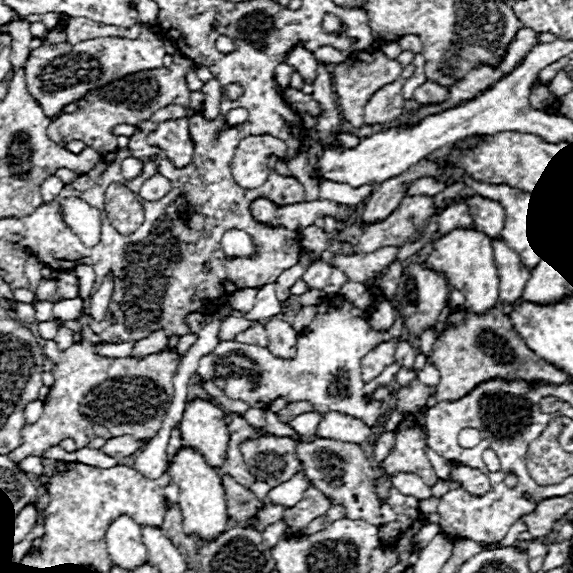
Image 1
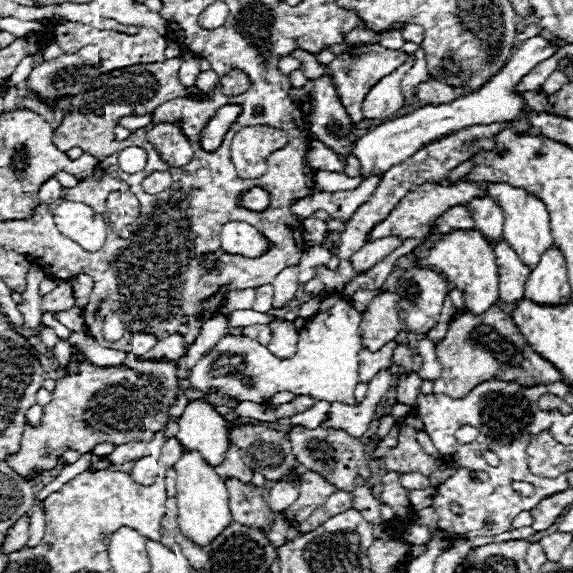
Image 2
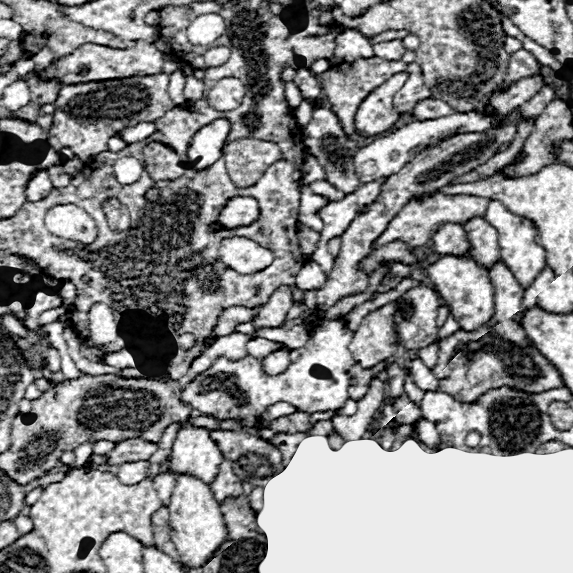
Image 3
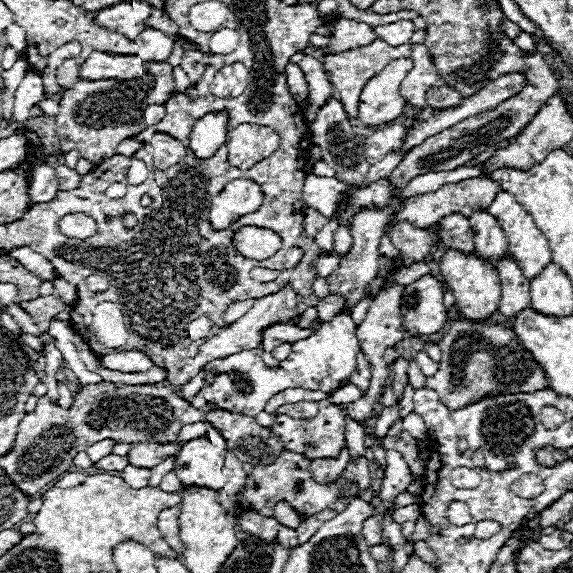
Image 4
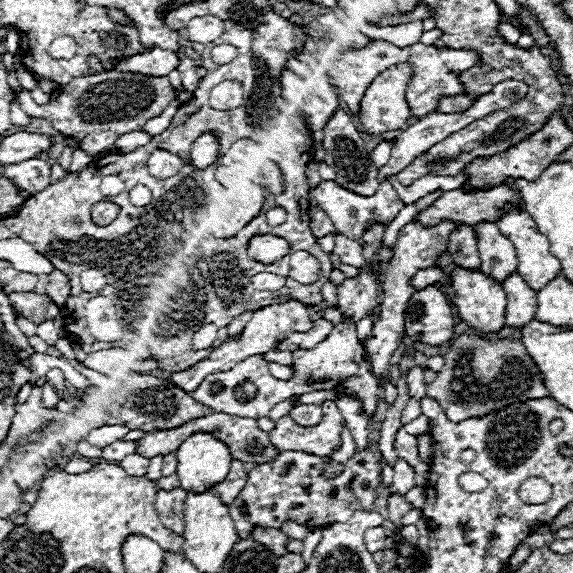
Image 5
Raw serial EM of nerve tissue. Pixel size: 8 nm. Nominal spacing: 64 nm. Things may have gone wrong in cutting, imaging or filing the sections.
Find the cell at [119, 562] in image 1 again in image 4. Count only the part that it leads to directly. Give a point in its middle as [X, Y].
[137, 565]

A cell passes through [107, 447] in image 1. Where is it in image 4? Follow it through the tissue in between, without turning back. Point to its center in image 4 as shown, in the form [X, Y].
[144, 455]

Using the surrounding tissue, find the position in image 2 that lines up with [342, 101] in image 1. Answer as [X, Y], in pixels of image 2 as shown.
[341, 94]

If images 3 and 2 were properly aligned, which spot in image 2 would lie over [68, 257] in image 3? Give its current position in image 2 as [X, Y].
[76, 258]

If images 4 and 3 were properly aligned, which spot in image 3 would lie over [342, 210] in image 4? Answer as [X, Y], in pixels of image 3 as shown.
[337, 225]

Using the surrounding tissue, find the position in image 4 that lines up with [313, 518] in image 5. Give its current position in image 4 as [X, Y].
[308, 513]

